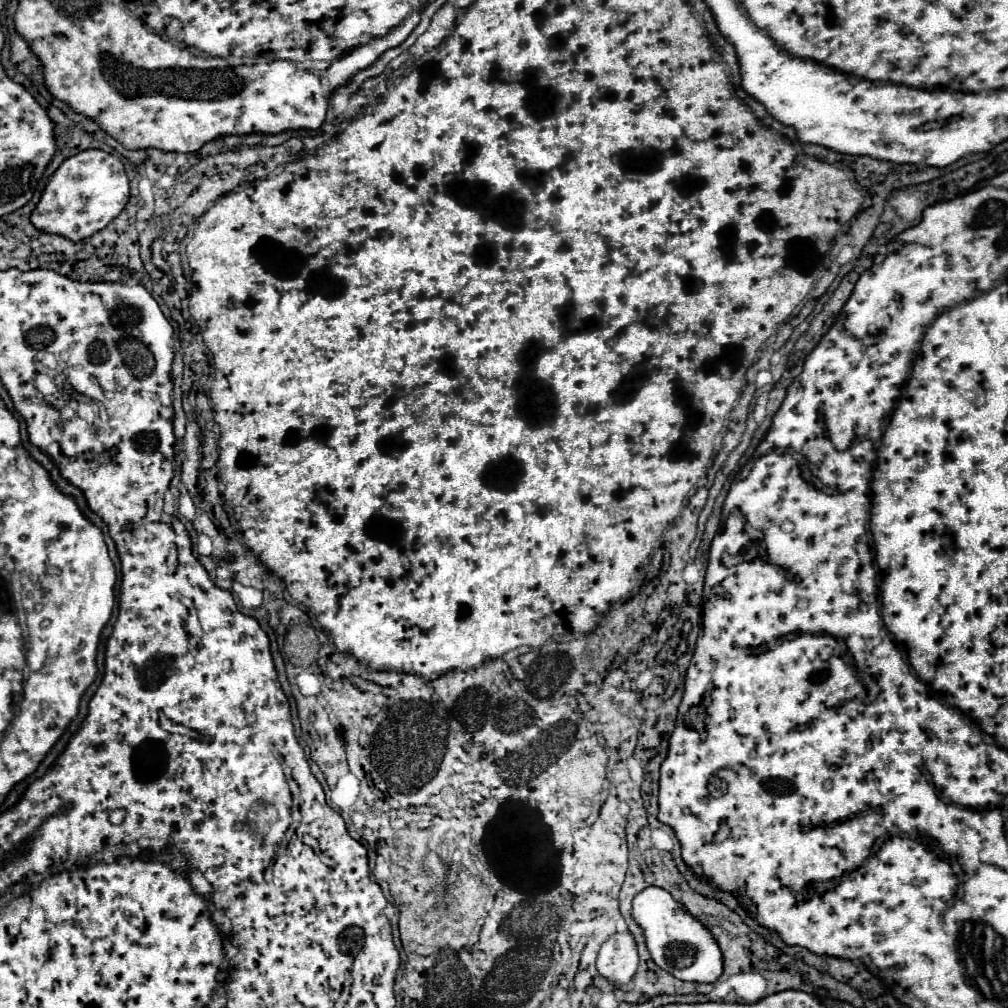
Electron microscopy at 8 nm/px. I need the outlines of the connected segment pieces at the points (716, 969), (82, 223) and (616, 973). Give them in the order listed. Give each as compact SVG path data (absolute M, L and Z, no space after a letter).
M649 886L639 892L633 898L631 916L643 928L647 950L661 970L687 982L715 982L721 976L723 958L711 932L707 932L707 928L703 928L703 924L699 924L699 920L695 920L681 904L675 904L667 890Z
M83 150L73 158L67 158L57 176L51 176L43 190L43 198L37 204L31 222L43 232L55 232L69 240L83 240L105 228L129 200L129 178L123 162L103 150Z
M631 932L613 934L599 950L597 970L615 988L625 990L637 972L637 952Z

